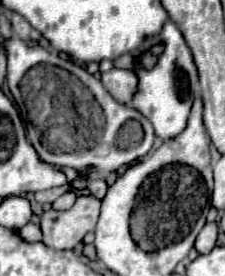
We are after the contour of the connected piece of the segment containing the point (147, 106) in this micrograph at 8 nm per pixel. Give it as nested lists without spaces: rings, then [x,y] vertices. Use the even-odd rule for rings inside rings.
[[[166,21],[160,35],[146,39],[142,49],[148,49],[150,45],[154,45],[158,41],[162,41],[166,45],[166,49],[160,55],[154,69],[150,69],[150,71],[136,69],[140,85],[138,85],[138,93],[134,95],[134,107],[152,123],[152,127],[160,139],[172,139],[180,131],[184,131],[192,101],[200,95],[200,83],[198,83],[198,73],[196,73],[194,61],[192,61],[190,47],[186,45],[180,29],[172,21]]]

